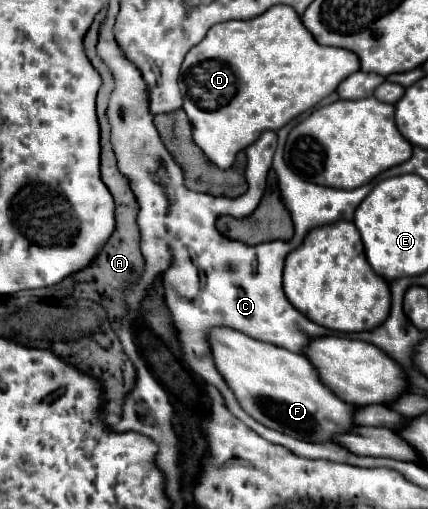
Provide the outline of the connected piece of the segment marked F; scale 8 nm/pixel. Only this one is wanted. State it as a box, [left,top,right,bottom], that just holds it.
[206,327,356,443]

